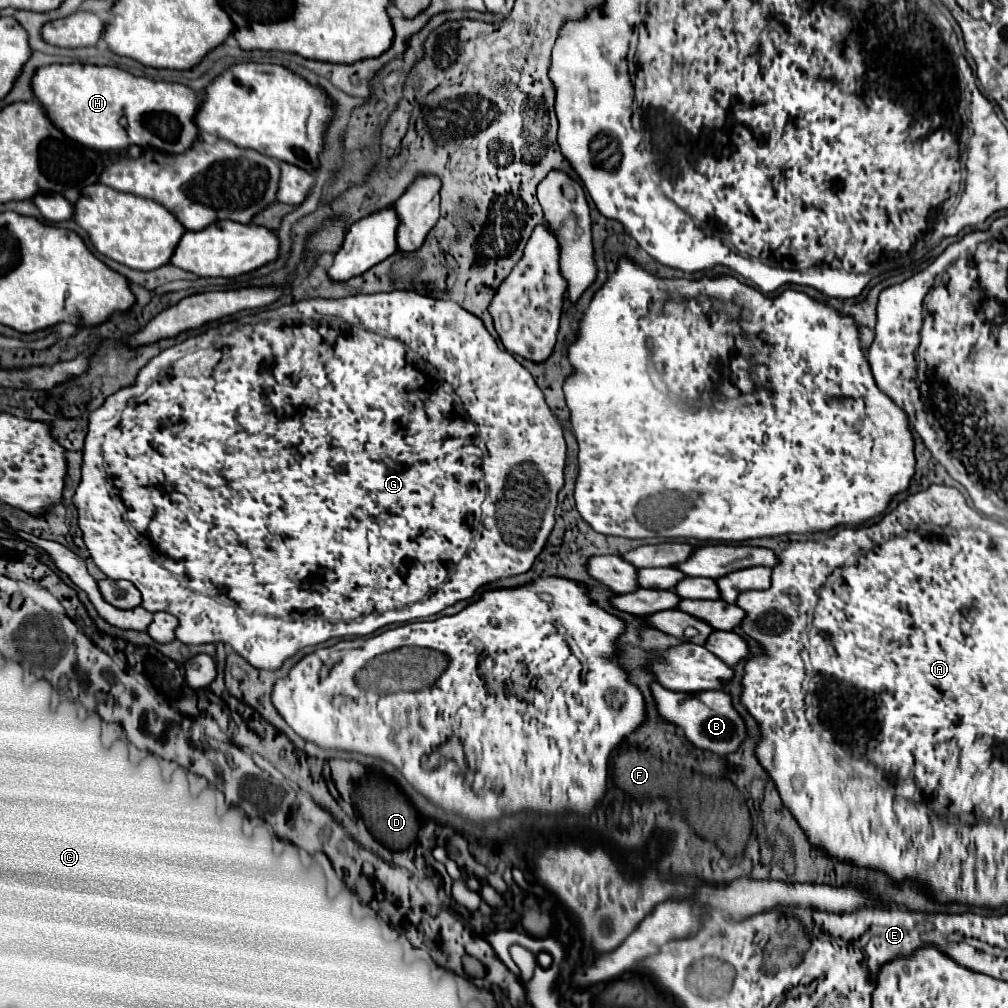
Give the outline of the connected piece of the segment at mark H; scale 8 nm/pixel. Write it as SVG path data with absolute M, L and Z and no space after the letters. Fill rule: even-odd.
M47 65L37 69L33 77L33 91L39 103L47 109L47 115L59 125L59 129L67 131L71 139L87 145L89 149L99 151L123 151L131 145L139 147L155 147L165 153L183 153L189 149L199 135L195 125L195 113L201 105L199 95L181 83L153 81L147 77L135 77L123 69L109 65Z

